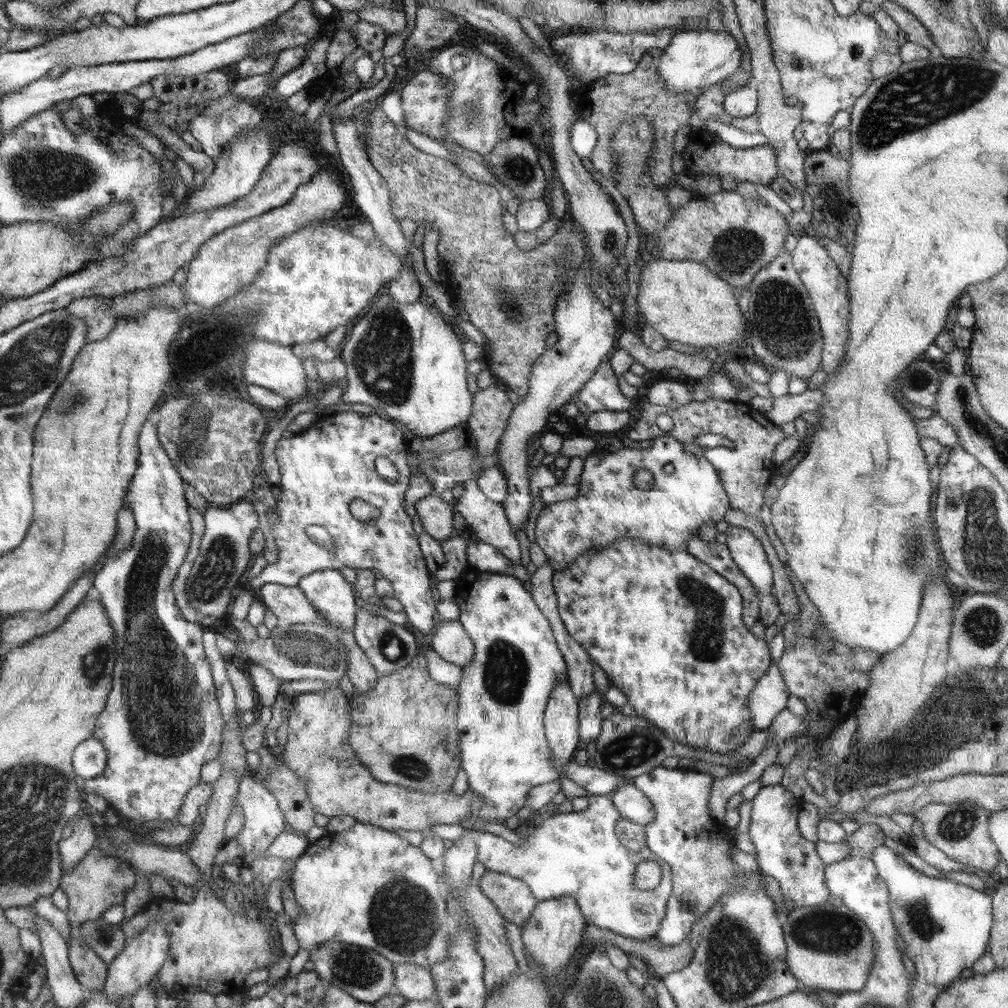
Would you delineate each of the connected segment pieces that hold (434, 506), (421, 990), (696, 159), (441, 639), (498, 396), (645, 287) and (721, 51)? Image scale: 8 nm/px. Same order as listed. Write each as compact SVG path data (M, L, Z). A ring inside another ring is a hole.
M440 495L422 498L415 503L414 508L422 521L424 531L432 538L442 541L454 536L452 506L444 502Z
M406 963L393 965L396 992L402 994L407 1001L435 1000L436 984L428 969Z
M702 130L697 137L689 141L681 152L685 161L685 174L688 176L704 177L708 172L714 172L720 177L724 190L736 191L738 182L751 182L752 184L770 185L778 176L777 152L768 143L745 149L732 147L722 141L720 137L708 130Z
M442 620L433 632L431 648L444 660L466 667L475 658L475 643L459 620Z
M498 383L476 392L473 413L466 423L470 439L480 455L496 455L512 409L514 404Z
M660 258L652 259L652 262L648 263L642 263L641 260L639 265L641 274L637 297L638 313L644 316L646 324L657 330L666 340L694 346L695 349L715 348L719 354L724 353L724 348L734 341L740 345L744 342L747 324L738 306L736 292L729 282L706 268L704 264L690 260L670 261Z
M687 30L672 36L671 45L656 60L656 68L667 87L676 94L706 88L730 78L742 65L742 48L726 31Z

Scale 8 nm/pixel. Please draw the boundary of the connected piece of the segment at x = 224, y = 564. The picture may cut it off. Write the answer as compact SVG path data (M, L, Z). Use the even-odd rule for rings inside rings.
M251 498L226 509L208 506L204 512L206 530L201 545L202 553L193 566L187 585L188 603L192 609L202 612L204 616L220 619L220 616L228 612L228 604L232 600L230 592L238 584L238 580L241 580L242 572L246 572L250 566L250 542L260 526L254 503Z

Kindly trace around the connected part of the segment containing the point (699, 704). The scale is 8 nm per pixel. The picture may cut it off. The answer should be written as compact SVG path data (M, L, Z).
M620 537L608 546L593 548L585 552L569 568L554 572L551 581L558 598L559 615L565 624L565 629L584 647L591 660L607 674L610 684L615 685L626 695L628 704L634 708L637 716L644 717L648 722L666 732L668 739L688 744L694 749L729 754L740 746L744 746L748 737L755 731L753 716L747 707L748 697L774 659L769 653L769 644L764 639L756 638L750 629L744 626L744 600L736 586L687 550L657 548L657 546L650 546L647 542L630 539L630 537Z

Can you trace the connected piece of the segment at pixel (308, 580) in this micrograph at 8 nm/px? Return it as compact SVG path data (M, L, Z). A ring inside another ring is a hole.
M320 570L303 576L297 586L304 592L308 601L331 626L341 630L352 630L356 622L355 594L353 583L348 582L339 570Z

